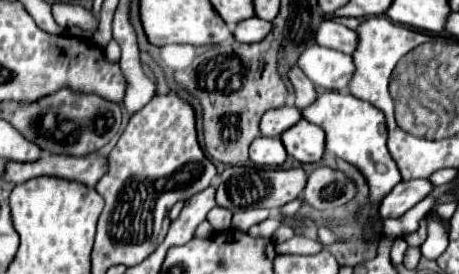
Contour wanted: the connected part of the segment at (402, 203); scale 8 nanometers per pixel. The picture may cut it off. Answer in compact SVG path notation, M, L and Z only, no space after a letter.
M409 180L397 184L381 202L379 216L381 218L399 218L417 202L427 198L435 186L429 180Z

